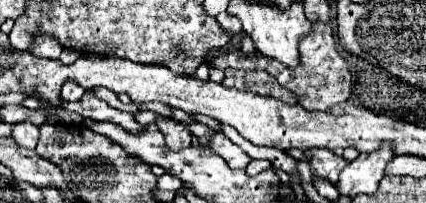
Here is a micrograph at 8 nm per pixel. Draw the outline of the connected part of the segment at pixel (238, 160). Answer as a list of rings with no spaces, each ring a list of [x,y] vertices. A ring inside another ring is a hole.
[[[225,135],[213,137],[213,141],[211,141],[209,145],[211,145],[213,151],[217,151],[217,153],[227,161],[227,165],[233,167],[233,169],[245,169],[245,167],[249,165],[249,161],[251,161],[251,157],[249,157],[241,147],[237,147],[231,139],[227,139]]]

